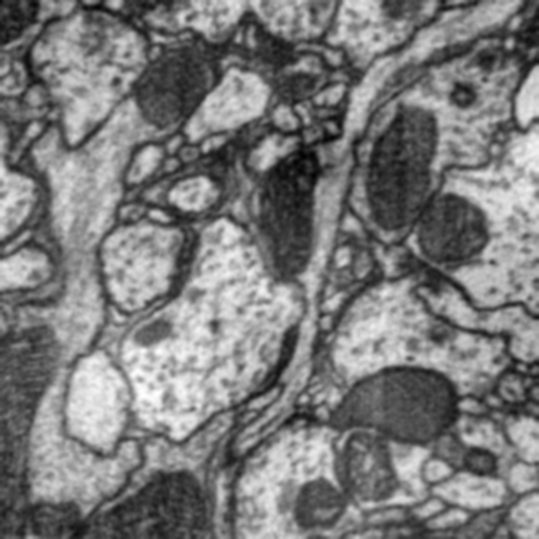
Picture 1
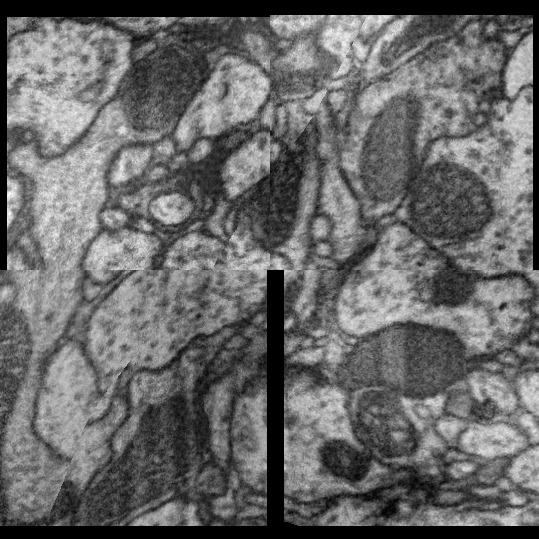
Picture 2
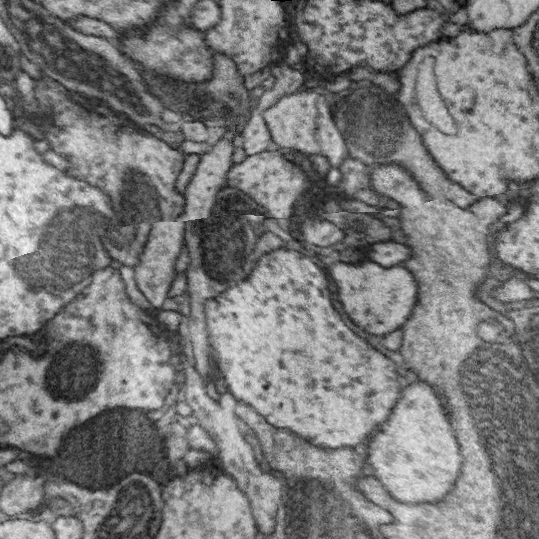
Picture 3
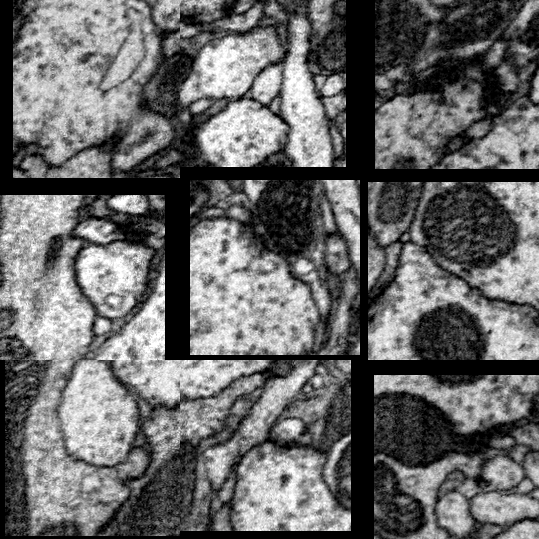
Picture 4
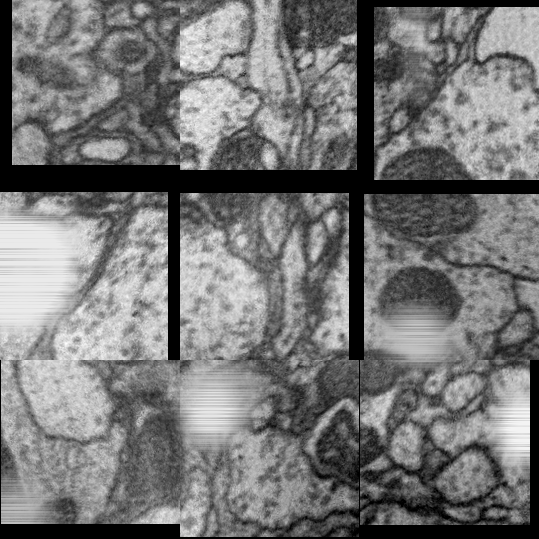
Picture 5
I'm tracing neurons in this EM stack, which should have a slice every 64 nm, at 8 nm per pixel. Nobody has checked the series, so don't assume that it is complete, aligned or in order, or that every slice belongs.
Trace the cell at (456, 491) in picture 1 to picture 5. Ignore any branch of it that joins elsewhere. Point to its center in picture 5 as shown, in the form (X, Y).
(455, 438)

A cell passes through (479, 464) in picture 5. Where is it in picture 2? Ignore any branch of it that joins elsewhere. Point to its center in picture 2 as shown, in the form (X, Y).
(536, 470)

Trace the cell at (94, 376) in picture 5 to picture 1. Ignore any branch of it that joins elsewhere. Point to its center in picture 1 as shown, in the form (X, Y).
(97, 412)

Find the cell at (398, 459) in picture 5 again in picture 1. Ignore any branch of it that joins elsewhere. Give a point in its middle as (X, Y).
(438, 470)

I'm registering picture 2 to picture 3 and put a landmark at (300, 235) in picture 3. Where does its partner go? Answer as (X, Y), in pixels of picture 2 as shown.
(183, 218)

